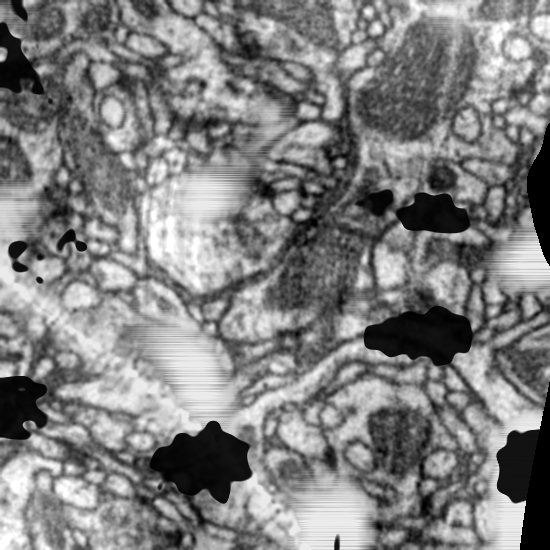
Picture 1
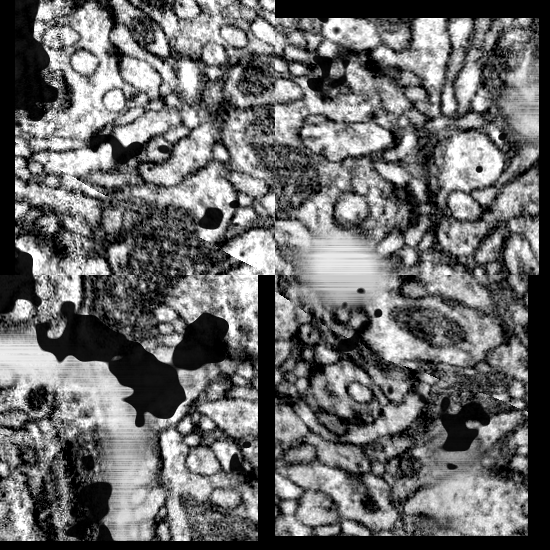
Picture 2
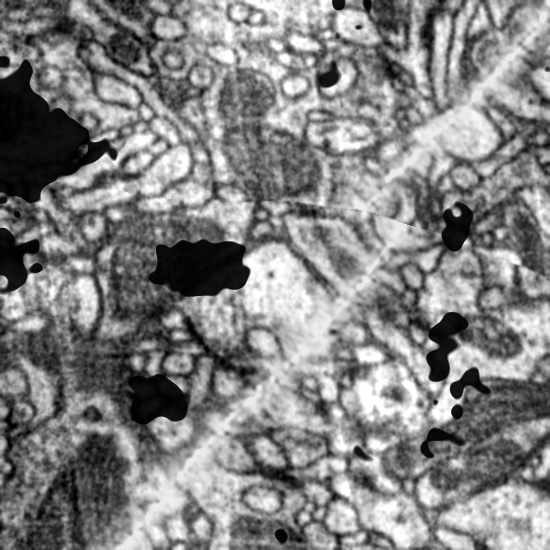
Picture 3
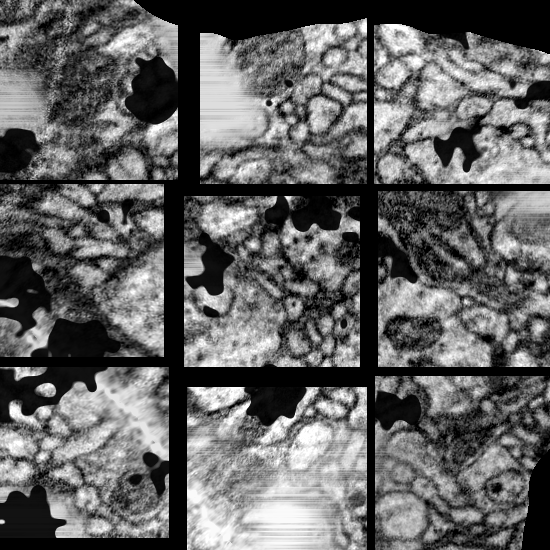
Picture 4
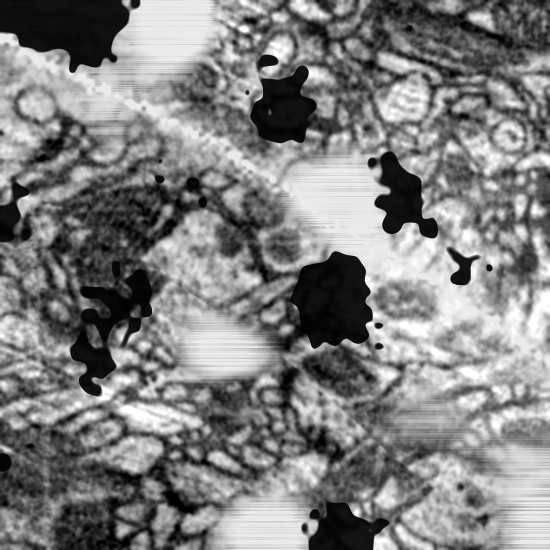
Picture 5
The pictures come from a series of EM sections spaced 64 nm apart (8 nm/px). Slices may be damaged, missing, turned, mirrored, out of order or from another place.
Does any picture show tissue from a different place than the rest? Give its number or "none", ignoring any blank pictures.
none

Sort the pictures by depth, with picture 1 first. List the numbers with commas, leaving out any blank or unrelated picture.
1, 2, 3, 4, 5

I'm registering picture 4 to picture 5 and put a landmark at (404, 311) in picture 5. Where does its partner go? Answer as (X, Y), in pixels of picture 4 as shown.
(406, 324)

